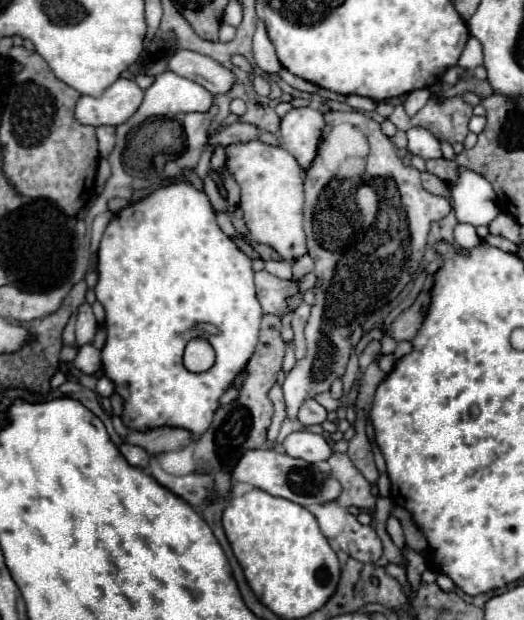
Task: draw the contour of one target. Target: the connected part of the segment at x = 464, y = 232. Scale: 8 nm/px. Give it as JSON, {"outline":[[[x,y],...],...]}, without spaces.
{"outline":[[[457,224],[455,230],[453,230],[453,236],[455,236],[455,242],[459,246],[463,246],[465,250],[473,250],[481,242],[479,236],[475,234],[475,228],[473,226],[467,226],[467,224]]]}

